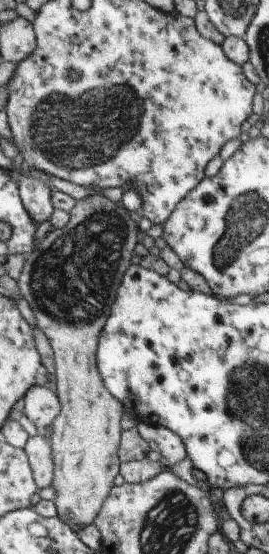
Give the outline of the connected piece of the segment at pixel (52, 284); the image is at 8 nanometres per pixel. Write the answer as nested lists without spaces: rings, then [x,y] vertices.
[[[93,194],[78,200],[77,206],[70,214],[71,220],[67,226],[49,233],[37,245],[35,252],[28,254],[17,283],[21,296],[34,313],[37,326],[49,337],[55,352],[56,374],[52,379],[62,405],[61,415],[53,422],[53,432],[49,436],[55,464],[55,506],[58,517],[64,520],[73,532],[79,534],[81,528],[95,524],[105,500],[114,488],[113,482],[117,474],[120,474],[121,420],[127,411],[109,392],[103,376],[99,374],[97,350],[101,332],[111,317],[121,282],[132,266],[131,258],[135,254],[135,246],[141,242],[142,234],[137,214],[129,212],[120,201],[113,202],[103,195]]]

